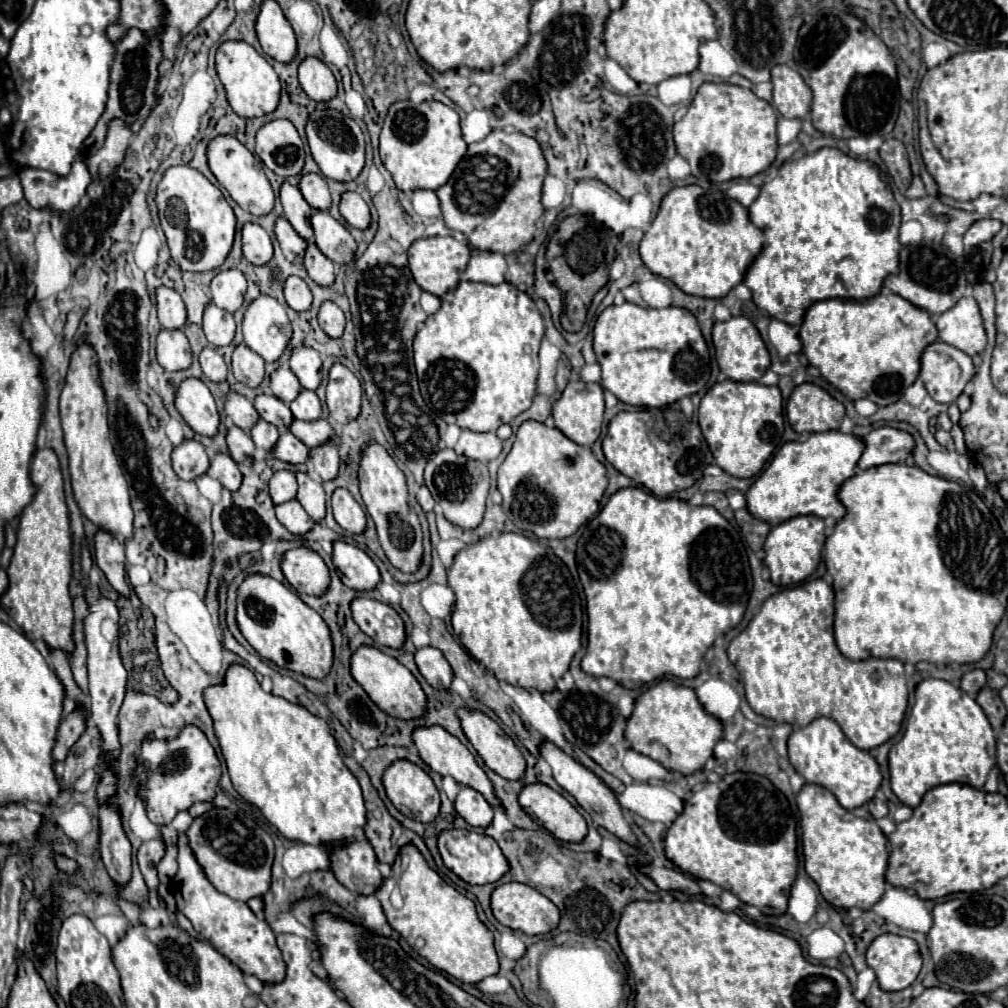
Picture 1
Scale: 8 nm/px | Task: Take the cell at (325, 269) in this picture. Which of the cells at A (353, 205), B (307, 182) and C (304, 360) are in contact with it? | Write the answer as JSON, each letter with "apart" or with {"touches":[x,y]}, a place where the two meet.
{"A":"apart","B":"apart","C":"apart"}

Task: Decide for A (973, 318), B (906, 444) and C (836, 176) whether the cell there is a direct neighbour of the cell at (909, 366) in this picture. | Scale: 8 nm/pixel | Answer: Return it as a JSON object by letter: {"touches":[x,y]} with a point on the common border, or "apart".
{"A":{"touches":[936,327]},"B":"apart","C":{"touches":[838,298]}}

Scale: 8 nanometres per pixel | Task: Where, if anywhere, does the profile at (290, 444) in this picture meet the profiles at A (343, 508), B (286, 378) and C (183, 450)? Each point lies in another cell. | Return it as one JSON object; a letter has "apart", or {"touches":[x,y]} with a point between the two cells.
{"A":"apart","B":"apart","C":"apart"}

